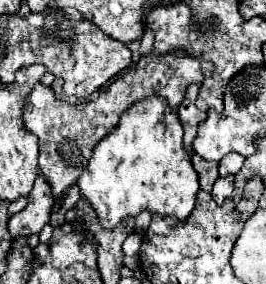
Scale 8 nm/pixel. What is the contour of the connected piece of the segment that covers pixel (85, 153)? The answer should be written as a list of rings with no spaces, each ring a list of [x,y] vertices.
[[[152,51],[148,57],[142,57],[138,61],[136,69],[118,75],[118,79],[114,79],[94,101],[88,103],[68,105],[54,97],[52,87],[44,87],[38,83],[30,93],[30,107],[24,111],[24,125],[40,139],[40,171],[52,185],[54,197],[60,197],[62,191],[76,183],[82,165],[90,161],[94,147],[100,143],[100,139],[112,133],[128,107],[132,107],[140,99],[158,95],[164,97],[172,109],[176,109],[180,107],[186,89],[192,83],[200,85],[212,73],[212,63],[186,57],[182,51],[172,51],[166,55],[158,55],[156,51]]]

